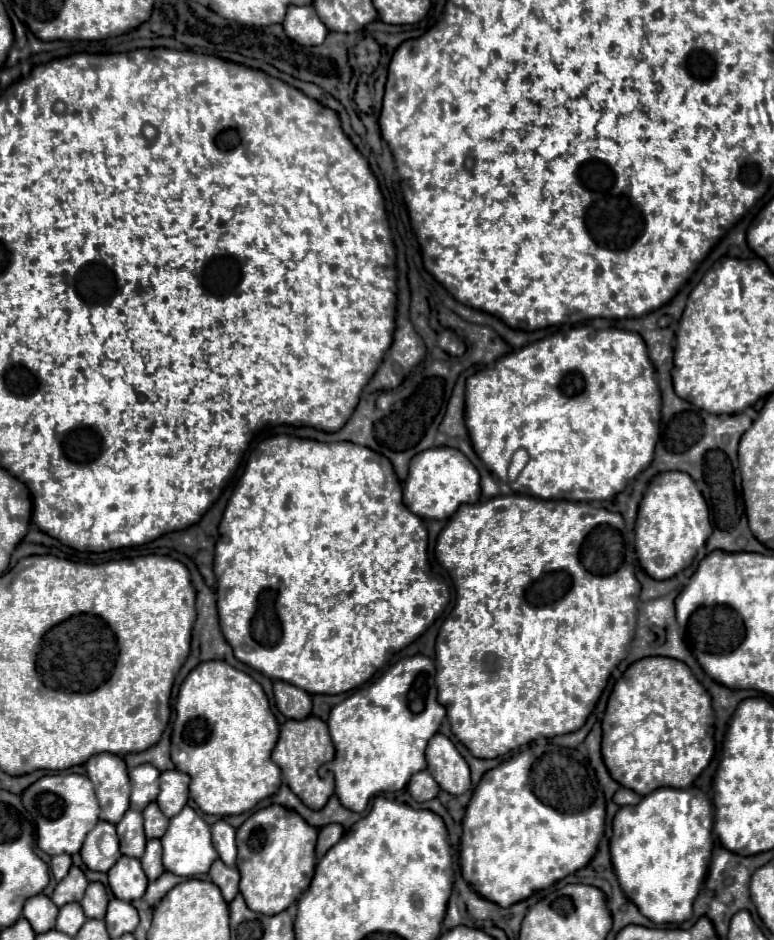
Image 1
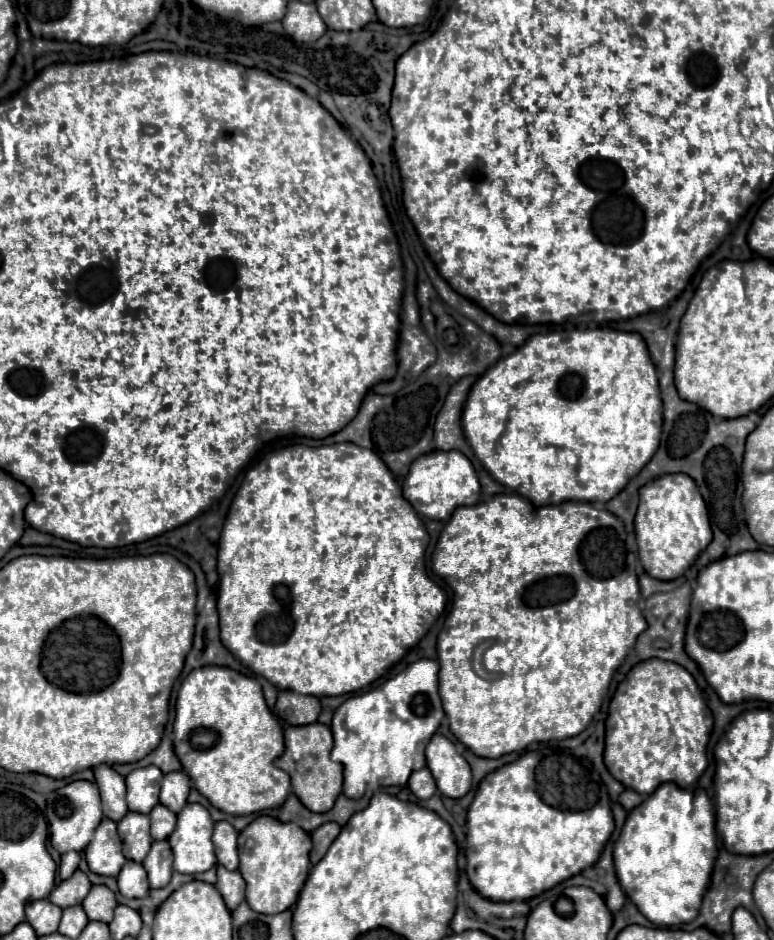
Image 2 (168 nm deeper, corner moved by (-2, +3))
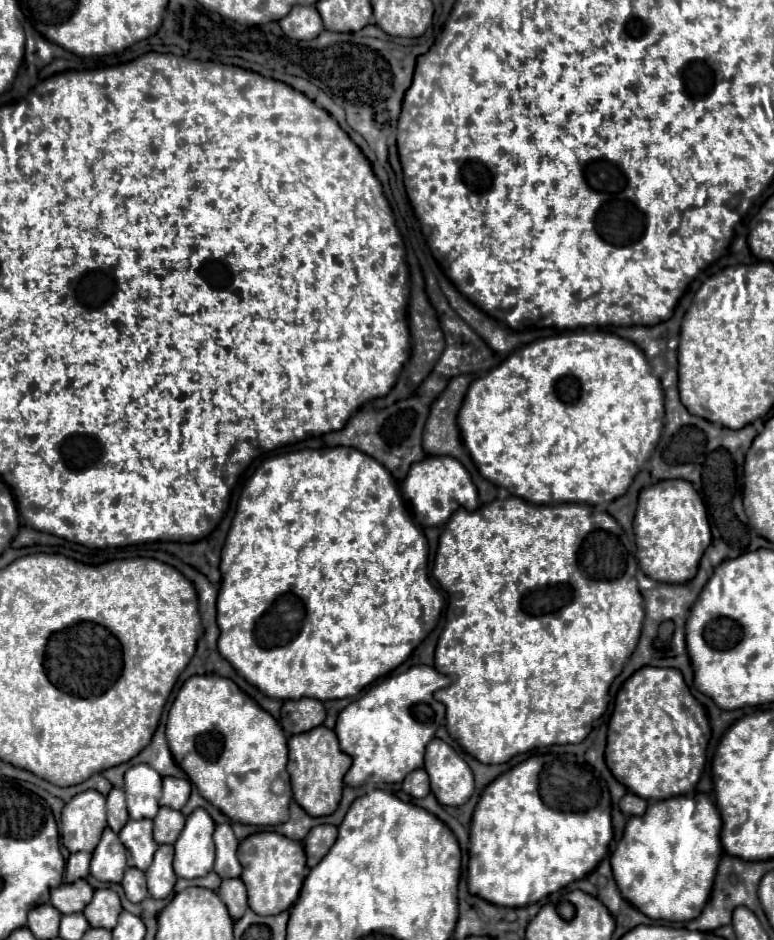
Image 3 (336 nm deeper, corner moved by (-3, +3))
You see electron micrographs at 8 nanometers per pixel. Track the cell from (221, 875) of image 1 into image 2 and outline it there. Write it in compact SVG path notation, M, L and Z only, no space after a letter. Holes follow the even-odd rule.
M218 865L218 883L216 883L216 889L224 897L228 909L234 911L240 905L240 901L244 899L246 881L244 881L244 877L238 871L228 871L226 867Z

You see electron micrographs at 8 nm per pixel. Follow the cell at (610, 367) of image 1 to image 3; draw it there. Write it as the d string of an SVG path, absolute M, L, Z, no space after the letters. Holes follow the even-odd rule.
M587 329L559 333L545 339L537 339L533 343L517 349L509 359L505 359L499 367L491 369L485 377L479 377L471 383L465 401L457 415L457 425L461 431L463 445L467 447L469 455L479 467L479 473L499 485L505 487L509 493L523 497L529 503L537 505L555 505L555 503L587 503L587 505L599 505L599 503L611 503L619 497L623 497L633 481L633 477L639 473L641 465L651 457L653 447L657 445L661 431L663 431L663 417L665 417L665 403L663 403L663 389L659 377L653 373L645 353L633 345L631 341L625 341L616 334L601 330L589 331Z

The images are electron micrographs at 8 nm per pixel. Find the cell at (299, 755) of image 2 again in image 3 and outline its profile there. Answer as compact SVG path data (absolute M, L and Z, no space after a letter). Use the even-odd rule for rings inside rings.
M323 725L301 735L293 735L289 739L287 771L291 775L293 799L299 807L305 809L305 813L313 817L325 817L337 809L343 793L343 775L347 773L349 767L351 767L351 757L339 749L335 731Z

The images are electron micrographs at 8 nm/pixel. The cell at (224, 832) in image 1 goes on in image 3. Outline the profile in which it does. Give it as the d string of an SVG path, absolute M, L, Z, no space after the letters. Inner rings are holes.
M223 823L217 825L213 833L213 843L215 843L215 873L221 879L231 879L241 875L241 863L237 859L237 847L239 841L233 835L231 825Z

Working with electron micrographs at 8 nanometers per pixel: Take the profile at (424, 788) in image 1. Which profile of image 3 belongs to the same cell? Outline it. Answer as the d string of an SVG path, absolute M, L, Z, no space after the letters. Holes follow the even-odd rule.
M425 769L411 771L403 781L403 791L411 797L425 797L429 795L429 777L425 775Z

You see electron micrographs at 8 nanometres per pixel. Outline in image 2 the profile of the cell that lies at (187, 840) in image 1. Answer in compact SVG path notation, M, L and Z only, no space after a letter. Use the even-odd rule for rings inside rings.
M188 803L176 821L176 829L168 837L174 853L174 871L178 873L204 873L216 865L214 845L212 845L212 819L206 807L198 803Z

